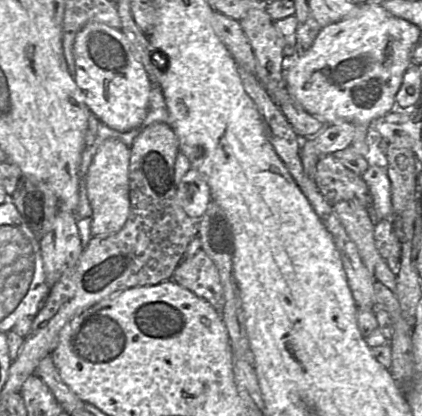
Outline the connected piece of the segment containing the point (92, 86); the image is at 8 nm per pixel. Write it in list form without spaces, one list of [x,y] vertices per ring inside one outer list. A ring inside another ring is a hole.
[[[91,22],[78,32],[73,46],[75,60],[75,82],[84,95],[86,105],[108,127],[127,132],[140,126],[148,112],[151,81],[142,63],[135,57],[135,48],[121,29],[112,28],[104,23]]]

